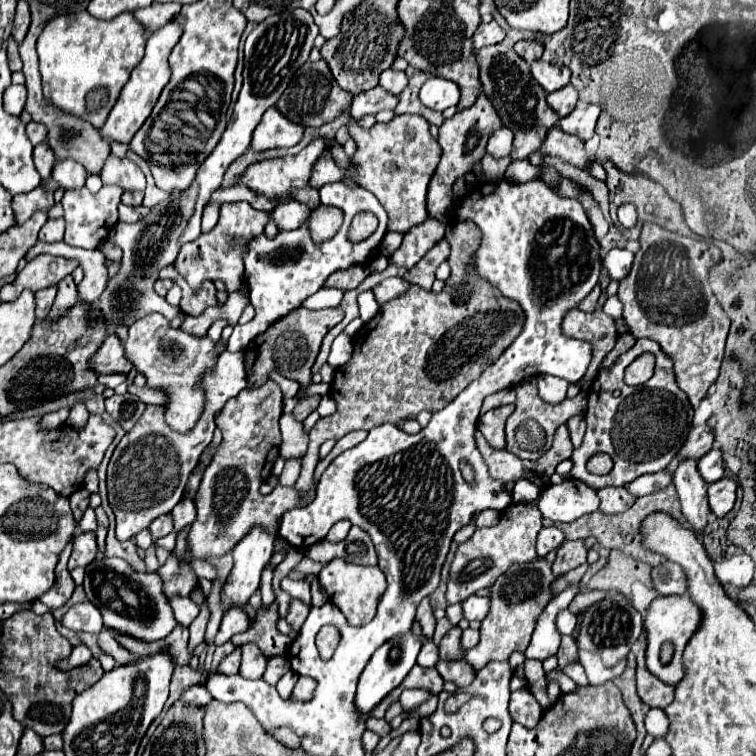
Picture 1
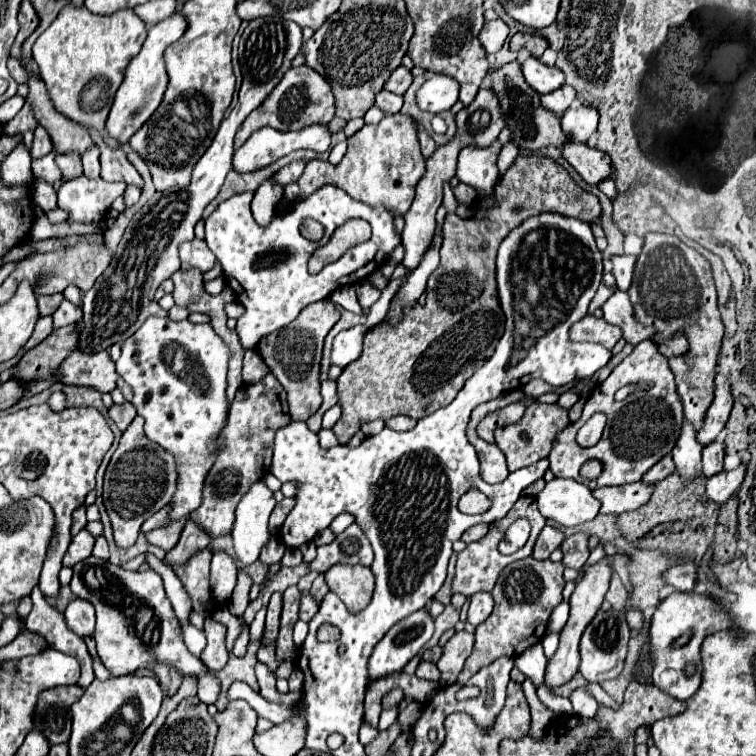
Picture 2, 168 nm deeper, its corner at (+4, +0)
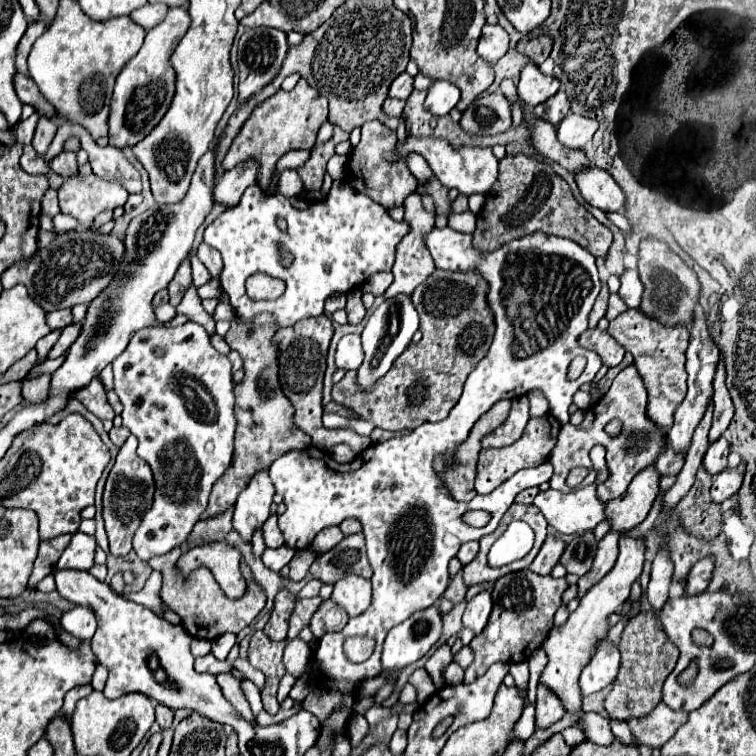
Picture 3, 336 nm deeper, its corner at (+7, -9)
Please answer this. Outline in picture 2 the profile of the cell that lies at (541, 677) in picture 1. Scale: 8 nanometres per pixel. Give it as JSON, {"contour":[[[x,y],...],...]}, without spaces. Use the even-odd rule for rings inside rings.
{"contour":[[[526,678],[526,680],[522,682],[522,690],[524,690],[524,696],[526,696],[526,700],[528,700],[530,714],[532,714],[530,736],[532,736],[532,738],[542,738],[542,736],[544,736],[544,728],[550,724],[550,720],[554,718],[554,714],[552,714],[550,708],[546,708],[546,706],[538,700],[536,686],[532,684],[530,678]]]}

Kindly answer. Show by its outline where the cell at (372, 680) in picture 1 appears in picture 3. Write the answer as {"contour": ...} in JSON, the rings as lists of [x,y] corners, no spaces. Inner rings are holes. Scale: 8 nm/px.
{"contour":[[[429,607],[413,613],[401,625],[389,631],[383,645],[383,673],[403,669],[419,661],[441,637],[443,619],[439,607]]]}

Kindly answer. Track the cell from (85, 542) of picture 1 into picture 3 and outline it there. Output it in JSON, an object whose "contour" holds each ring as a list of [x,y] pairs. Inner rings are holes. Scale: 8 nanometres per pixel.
{"contour":[[[77,531],[71,537],[71,543],[65,547],[63,555],[59,557],[57,569],[83,569],[83,571],[89,571],[93,567],[95,549],[97,549],[95,537]]]}

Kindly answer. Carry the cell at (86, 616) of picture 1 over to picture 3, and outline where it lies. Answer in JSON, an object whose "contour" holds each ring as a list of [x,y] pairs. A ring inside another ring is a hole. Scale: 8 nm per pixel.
{"contour":[[[75,607],[71,611],[65,611],[61,617],[61,625],[67,633],[71,633],[83,641],[91,639],[95,635],[95,629],[97,629],[95,615],[87,607]]]}

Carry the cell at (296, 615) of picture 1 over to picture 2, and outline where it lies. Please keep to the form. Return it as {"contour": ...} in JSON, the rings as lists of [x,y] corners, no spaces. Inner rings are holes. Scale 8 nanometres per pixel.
{"contour":[[[304,594],[302,600],[300,600],[300,620],[308,622],[318,610],[318,602],[310,596],[310,594]]]}

